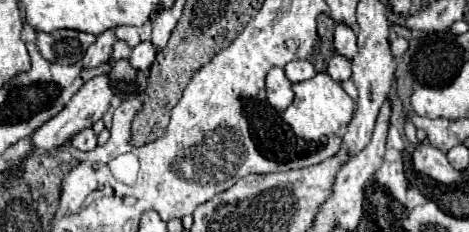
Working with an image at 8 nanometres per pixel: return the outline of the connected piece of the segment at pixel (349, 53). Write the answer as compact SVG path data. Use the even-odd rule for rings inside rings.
M336 22L334 48L336 48L338 54L346 54L346 58L354 58L354 54L358 52L358 46L356 46L356 34L350 26Z

